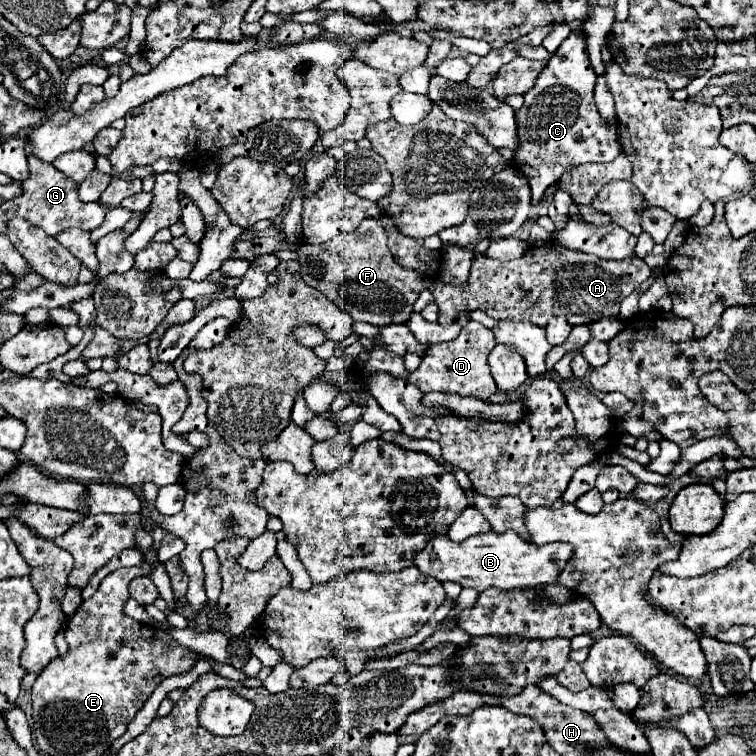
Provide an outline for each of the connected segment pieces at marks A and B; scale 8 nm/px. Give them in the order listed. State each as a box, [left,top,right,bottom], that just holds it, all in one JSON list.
[[432,246,652,326],[414,530,574,592]]

